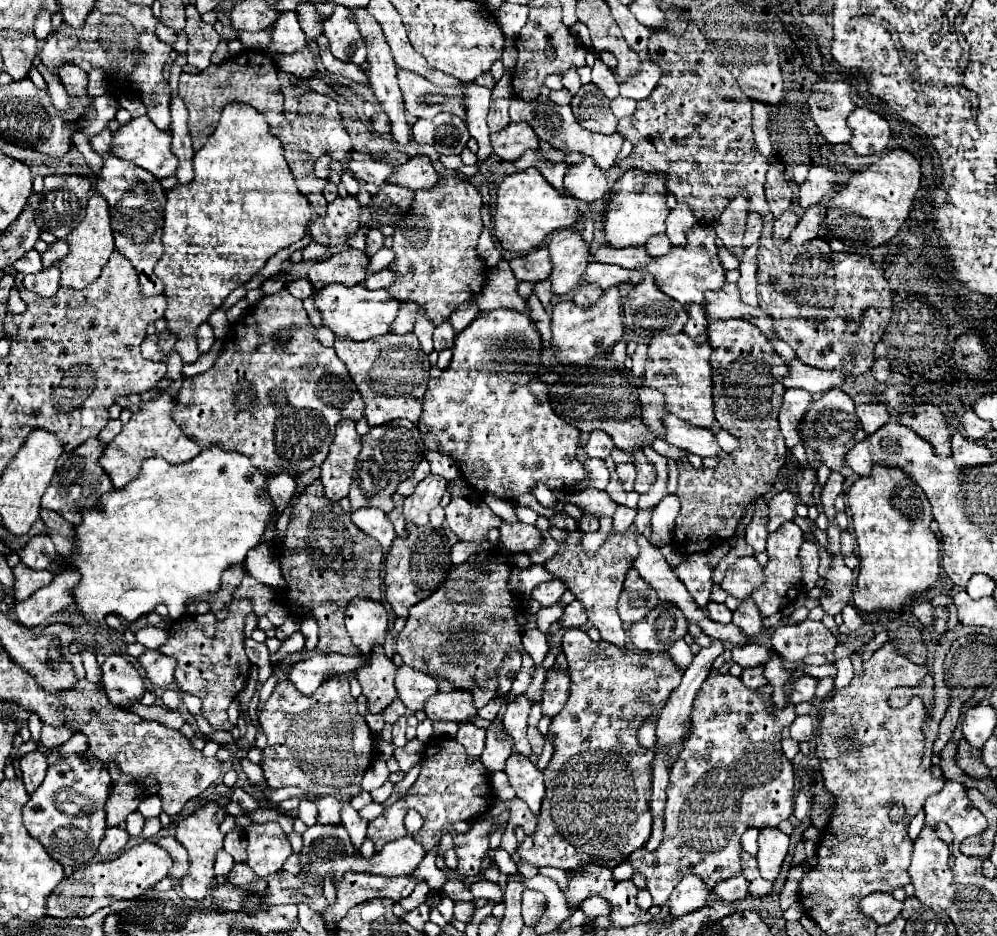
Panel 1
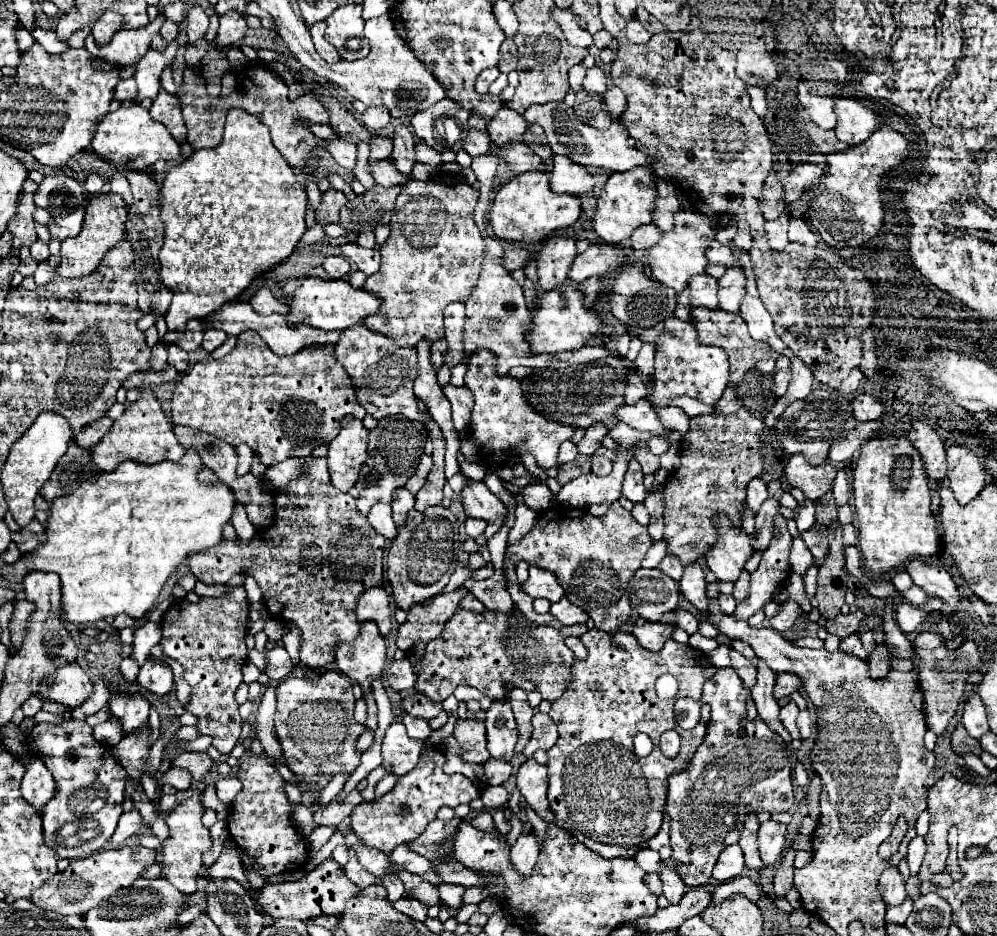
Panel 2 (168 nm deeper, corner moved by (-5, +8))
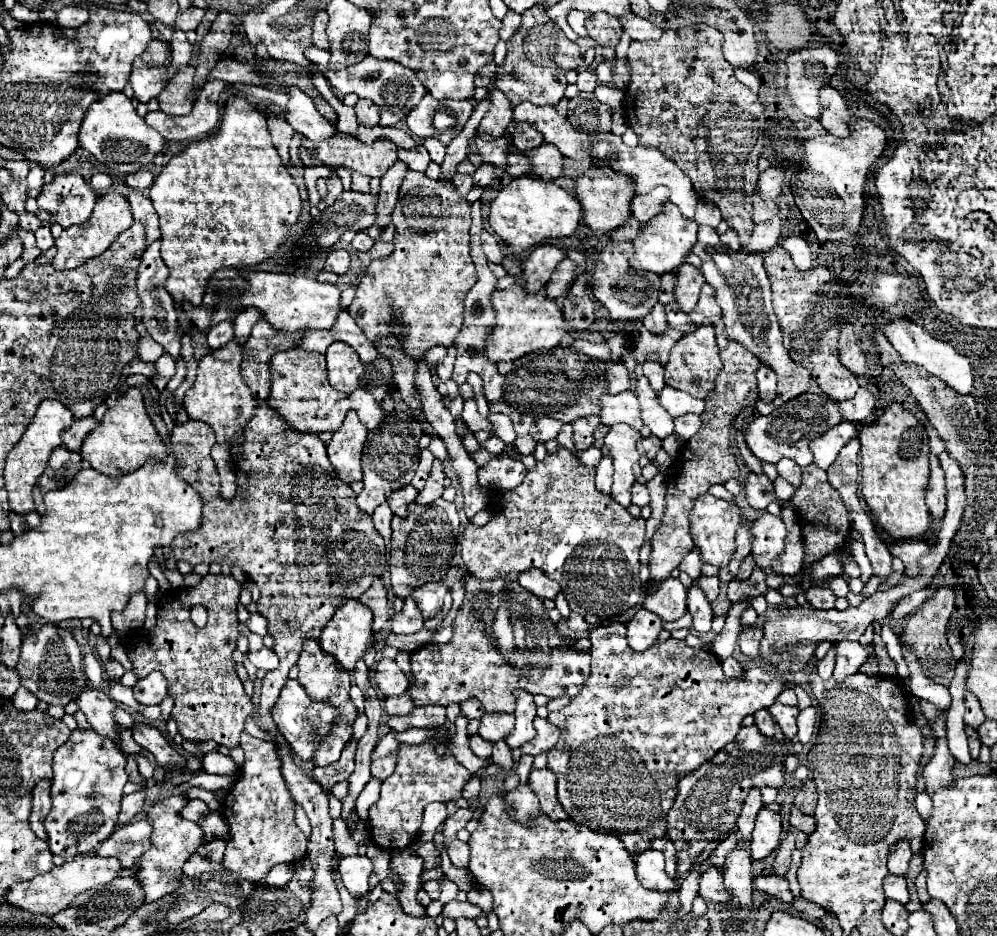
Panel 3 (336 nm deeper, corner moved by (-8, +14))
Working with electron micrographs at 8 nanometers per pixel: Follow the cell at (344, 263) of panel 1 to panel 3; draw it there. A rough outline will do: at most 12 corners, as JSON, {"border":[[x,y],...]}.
{"border":[[331,250],[325,270],[345,274],[349,270],[349,252]]}

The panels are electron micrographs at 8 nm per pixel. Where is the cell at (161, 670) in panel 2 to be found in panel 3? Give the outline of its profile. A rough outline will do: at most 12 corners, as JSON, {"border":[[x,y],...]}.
{"border":[[159,672],[137,680],[133,696],[141,704],[161,704],[167,680]]}

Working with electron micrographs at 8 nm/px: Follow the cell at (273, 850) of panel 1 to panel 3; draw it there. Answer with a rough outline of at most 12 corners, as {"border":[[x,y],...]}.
{"border":[[243,732],[223,866],[263,882],[307,838],[275,744]]}

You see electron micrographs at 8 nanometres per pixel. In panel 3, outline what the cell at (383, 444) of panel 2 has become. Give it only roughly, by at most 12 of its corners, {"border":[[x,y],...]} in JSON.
{"border":[[389,414],[363,448],[365,514],[411,482],[423,428]]}

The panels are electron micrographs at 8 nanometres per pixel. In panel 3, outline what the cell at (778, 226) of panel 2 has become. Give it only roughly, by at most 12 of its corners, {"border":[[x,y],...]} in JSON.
{"border":[[769,222],[753,226],[747,252],[767,252],[779,230]]}

